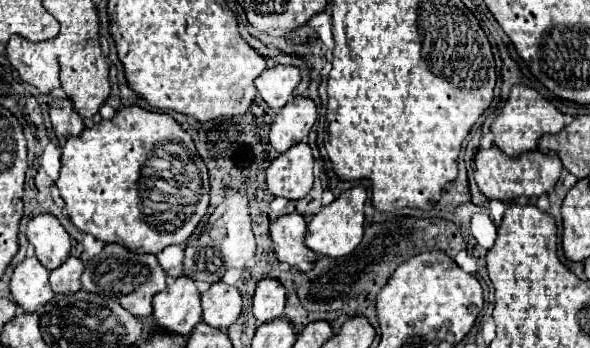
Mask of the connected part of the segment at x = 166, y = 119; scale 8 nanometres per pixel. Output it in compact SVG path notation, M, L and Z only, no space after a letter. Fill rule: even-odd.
M139 106L121 108L119 112L115 112L113 120L101 120L99 124L95 124L95 126L89 128L89 130L85 130L83 134L79 134L79 136L75 136L75 138L67 138L67 142L65 142L65 146L63 146L63 156L61 156L61 176L59 176L59 180L57 180L55 184L57 184L59 192L61 192L61 198L65 200L65 210L67 210L67 214L69 214L69 220L75 224L75 228L79 228L79 230L85 232L85 234L95 236L97 240L101 240L101 242L105 242L105 244L117 242L117 244L127 246L129 250L145 252L145 254L159 254L163 248L167 248L167 246L171 246L171 244L183 244L183 242L195 232L195 228L199 226L199 222L201 222L201 218L205 216L207 206L209 206L209 176L207 176L207 168L203 166L203 160L199 158L191 136L189 136L187 132L183 132L181 126L179 126L169 114L163 114L163 112L149 112L149 110L143 110L143 108L139 108ZM165 142L179 142L179 144L183 144L183 146L187 148L189 156L193 158L195 168L189 168L189 170L185 170L185 172L177 172L177 174L183 174L183 176L187 174L187 176L183 178L183 182L175 182L175 184L153 184L153 182L149 182L149 184L143 184L143 182L141 182L141 178L143 178L141 170L145 170L145 162L147 162L147 158L149 158L149 150L153 150L157 144L165 144Z

